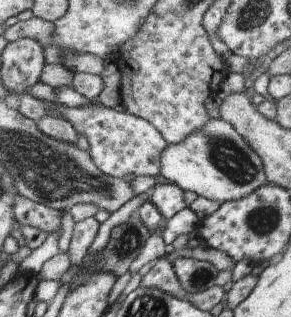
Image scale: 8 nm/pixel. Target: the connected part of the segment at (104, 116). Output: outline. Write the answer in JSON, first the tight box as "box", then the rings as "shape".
{"box":[18,94,167,179],"shape":[[[21,94],[21,104],[18,112],[25,118],[36,121],[39,116],[57,112],[62,119],[72,126],[76,133],[80,133],[88,142],[88,153],[96,169],[108,177],[128,179],[140,177],[154,177],[160,171],[160,153],[164,151],[167,143],[164,138],[144,119],[128,112],[118,112],[100,103],[90,103],[83,107],[68,108],[51,100],[44,94],[35,98],[30,94]]]}

